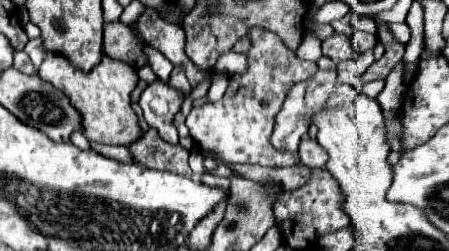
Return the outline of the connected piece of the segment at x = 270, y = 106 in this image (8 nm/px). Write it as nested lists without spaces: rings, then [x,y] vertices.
[[[251,30],[249,38],[253,40],[253,46],[247,52],[247,72],[229,76],[229,88],[219,102],[209,102],[191,110],[186,118],[189,134],[203,150],[217,152],[223,160],[259,166],[297,166],[299,154],[287,152],[287,156],[283,156],[283,152],[271,146],[269,138],[287,88],[311,78],[317,72],[317,64],[295,58],[295,52],[287,50],[269,30]]]

